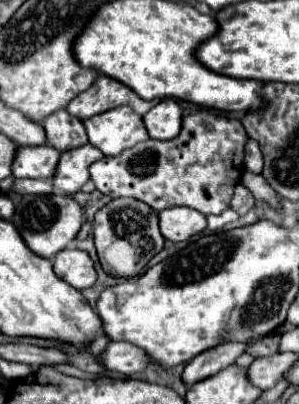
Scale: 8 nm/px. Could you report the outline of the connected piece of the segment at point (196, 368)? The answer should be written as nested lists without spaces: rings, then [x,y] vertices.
[[[254,339],[246,341],[246,343],[220,343],[218,347],[206,349],[202,355],[196,355],[184,369],[182,373],[182,381],[186,385],[192,385],[200,379],[212,377],[214,373],[218,373],[220,369],[226,369],[228,365],[232,365],[242,353],[246,353],[248,345]]]

